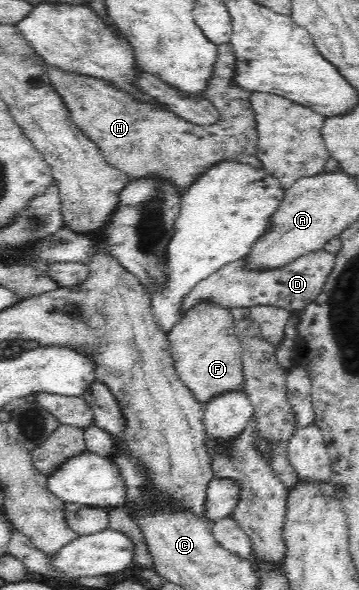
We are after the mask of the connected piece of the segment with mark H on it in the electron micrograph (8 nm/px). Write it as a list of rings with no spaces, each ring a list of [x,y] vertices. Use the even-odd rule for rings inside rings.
[[[231,42],[217,45],[213,77],[208,81],[203,97],[211,101],[220,117],[208,125],[196,125],[165,107],[143,103],[130,93],[96,77],[69,73],[48,64],[46,74],[50,85],[64,99],[78,130],[98,146],[111,166],[128,174],[130,180],[160,176],[176,185],[182,195],[205,169],[221,161],[234,160],[256,168],[263,167],[256,155],[259,136],[256,116],[251,107],[252,92],[234,84],[237,59],[232,46]]]

